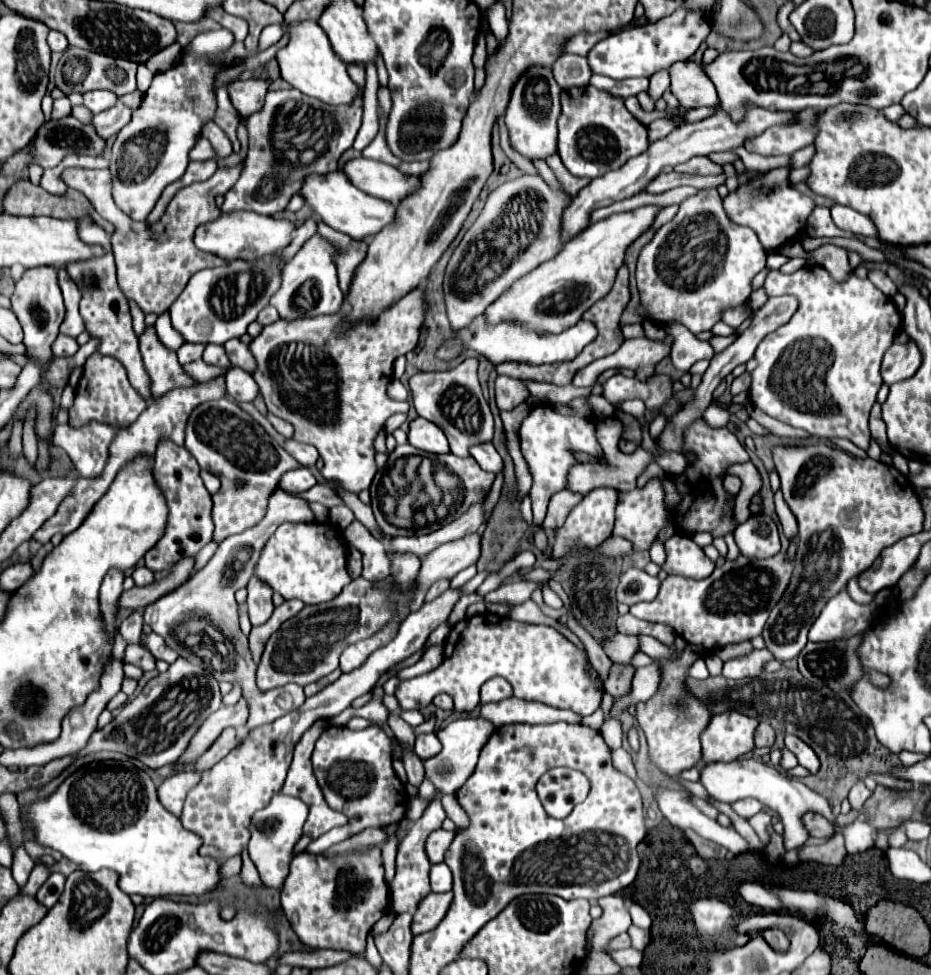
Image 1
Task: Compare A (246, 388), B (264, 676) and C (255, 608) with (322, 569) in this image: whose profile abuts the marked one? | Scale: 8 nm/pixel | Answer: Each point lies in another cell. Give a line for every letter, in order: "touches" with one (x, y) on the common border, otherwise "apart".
A: apart
B: touches (330, 599)
C: touches (264, 582)

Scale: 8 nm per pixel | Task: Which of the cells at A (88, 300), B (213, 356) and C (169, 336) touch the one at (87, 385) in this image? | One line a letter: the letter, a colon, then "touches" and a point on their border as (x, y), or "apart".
A: touches (127, 373)
B: apart
C: apart

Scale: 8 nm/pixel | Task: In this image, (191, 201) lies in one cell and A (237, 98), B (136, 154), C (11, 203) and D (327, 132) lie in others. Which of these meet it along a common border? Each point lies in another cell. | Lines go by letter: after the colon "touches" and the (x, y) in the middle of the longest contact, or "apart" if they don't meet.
A: apart
B: touches (116, 201)
C: touches (95, 208)
D: touches (236, 181)

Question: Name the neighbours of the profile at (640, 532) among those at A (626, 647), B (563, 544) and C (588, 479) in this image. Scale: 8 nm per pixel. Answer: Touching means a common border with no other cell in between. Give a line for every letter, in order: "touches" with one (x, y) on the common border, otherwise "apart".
A: apart
B: touches (614, 514)
C: touches (629, 490)

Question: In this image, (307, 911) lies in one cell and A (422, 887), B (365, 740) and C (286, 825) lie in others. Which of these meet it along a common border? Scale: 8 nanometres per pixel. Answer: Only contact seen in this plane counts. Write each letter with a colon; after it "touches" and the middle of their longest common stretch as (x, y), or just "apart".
A: touches (389, 898)
B: touches (312, 853)
C: touches (287, 874)

